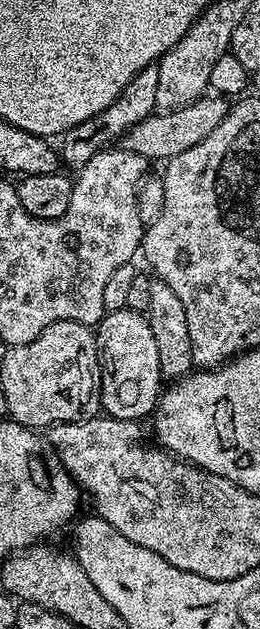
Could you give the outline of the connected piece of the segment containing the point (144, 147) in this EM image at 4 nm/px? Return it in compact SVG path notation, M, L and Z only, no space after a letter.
M204 96L185 104L179 110L164 110L150 114L139 124L133 124L133 128L129 128L129 132L123 135L122 149L137 152L137 156L148 160L166 160L173 156L181 156L181 152L189 152L193 144L201 144L201 140L205 140L205 136L209 136L209 132L213 132L213 128L217 128L221 120L225 120L228 109L229 102L226 97Z

